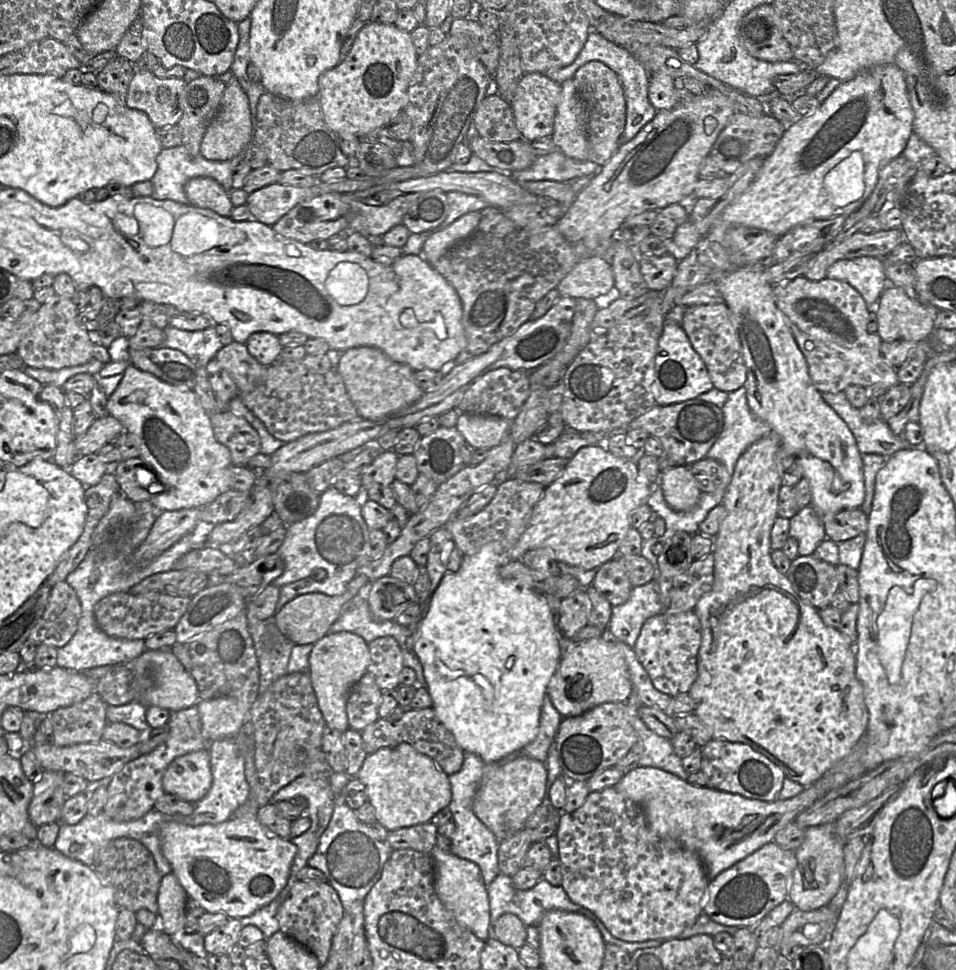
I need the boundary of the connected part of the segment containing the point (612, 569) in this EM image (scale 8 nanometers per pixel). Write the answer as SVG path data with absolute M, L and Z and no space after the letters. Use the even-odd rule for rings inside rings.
M613 558L602 564L596 571L591 584L612 606L625 603L633 586L623 563Z

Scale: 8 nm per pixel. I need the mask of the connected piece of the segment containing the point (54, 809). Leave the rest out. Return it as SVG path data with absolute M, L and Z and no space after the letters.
M43 771L42 775L33 783L33 796L28 807L30 821L40 827L52 822L61 822L61 810L67 800L63 792L64 774L62 771Z

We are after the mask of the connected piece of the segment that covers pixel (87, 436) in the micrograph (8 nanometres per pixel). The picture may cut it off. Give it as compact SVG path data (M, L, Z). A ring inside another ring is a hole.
M111 415L96 418L84 435L75 437L77 457L97 453L105 444L110 443L112 438L123 431L124 427L121 422Z

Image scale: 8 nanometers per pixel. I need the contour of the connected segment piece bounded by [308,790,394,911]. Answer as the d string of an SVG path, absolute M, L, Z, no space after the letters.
M343 790L336 796L332 818L320 837L314 855L308 860L308 866L326 875L328 883L337 891L344 911L347 911L354 902L365 900L380 879L384 865L393 851L393 848L376 837L376 833L367 824L358 819L346 804Z

